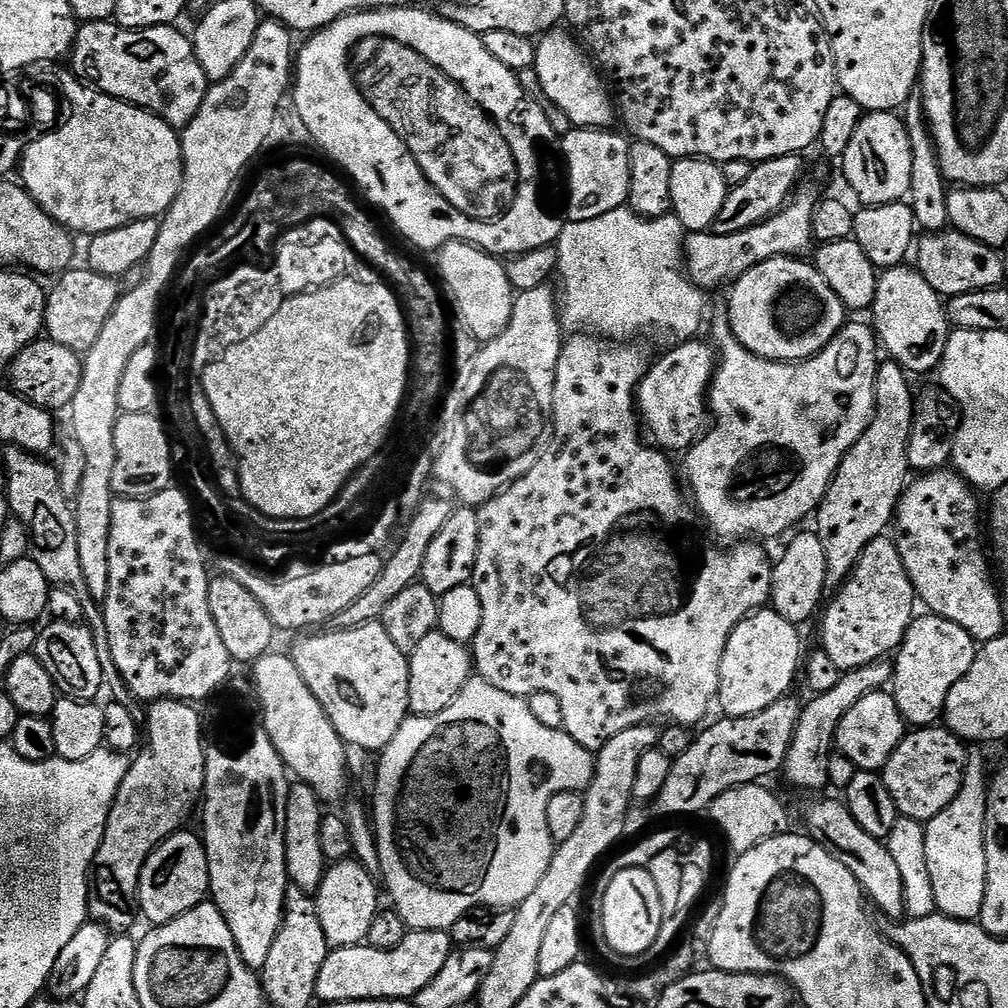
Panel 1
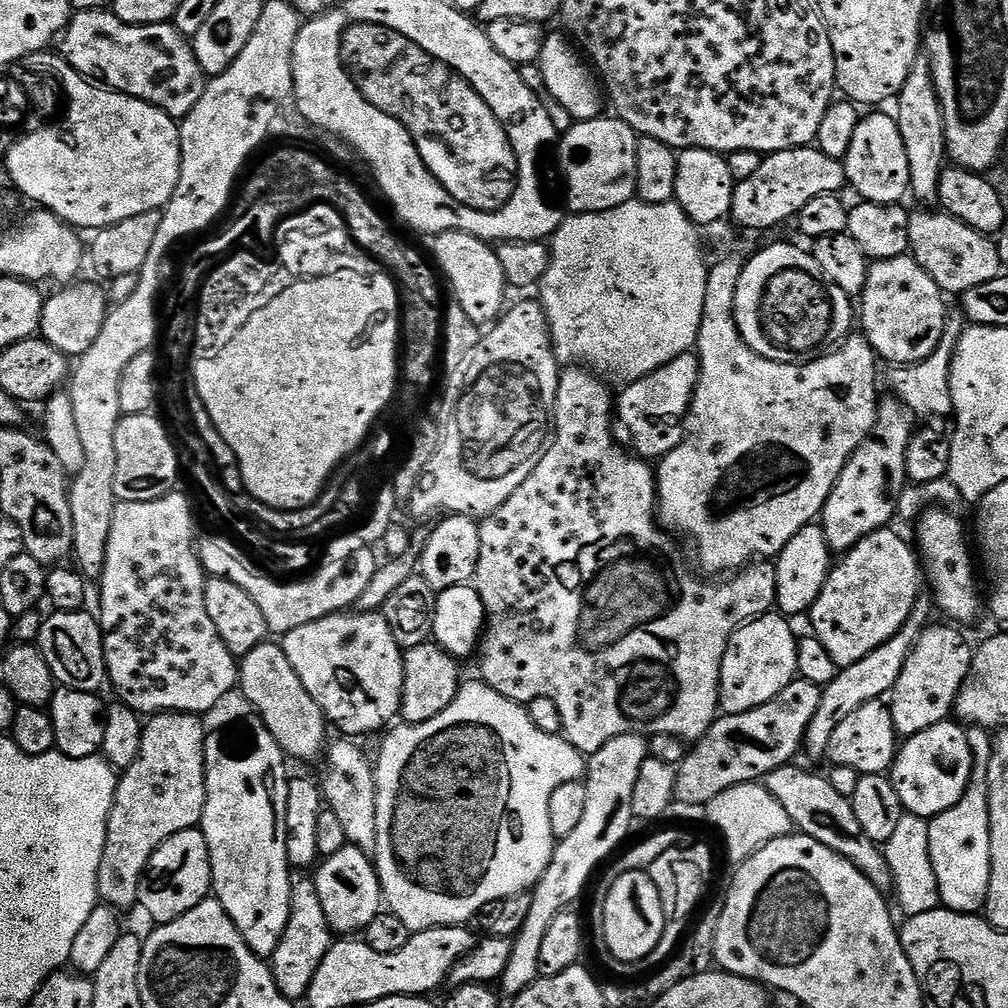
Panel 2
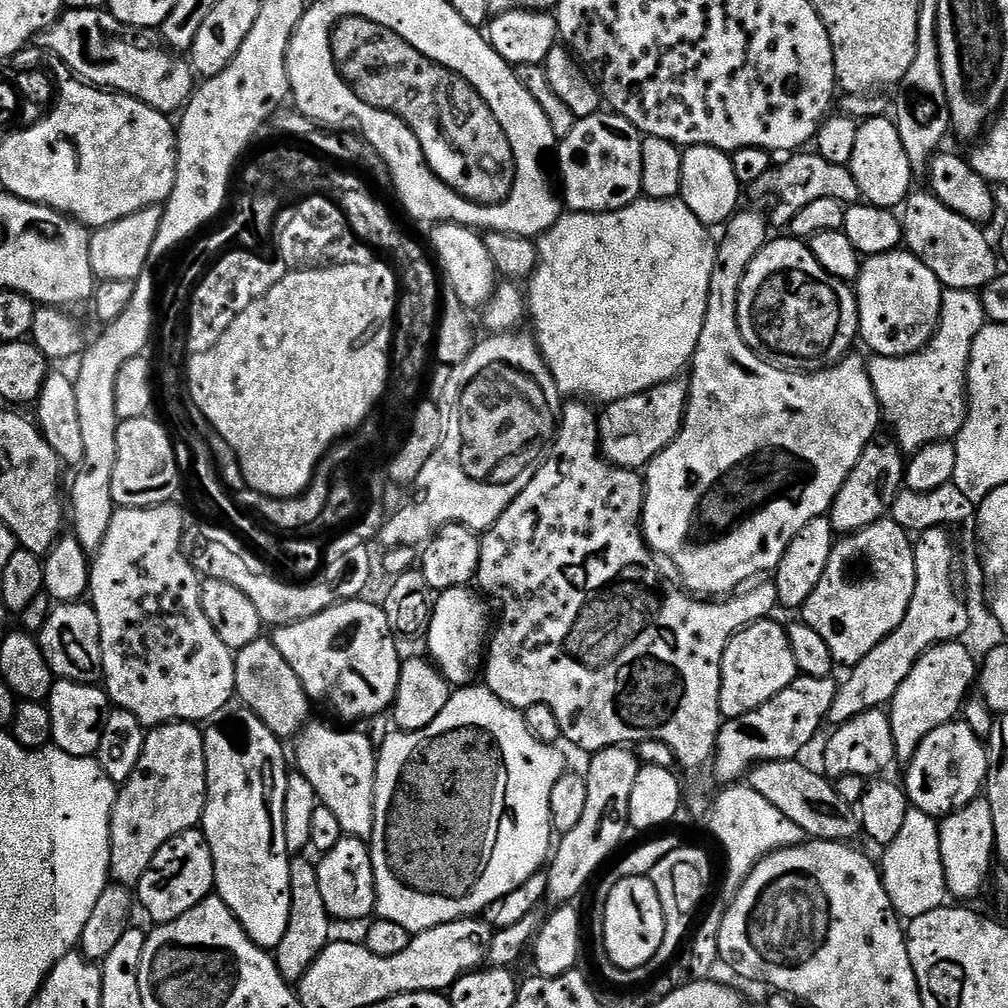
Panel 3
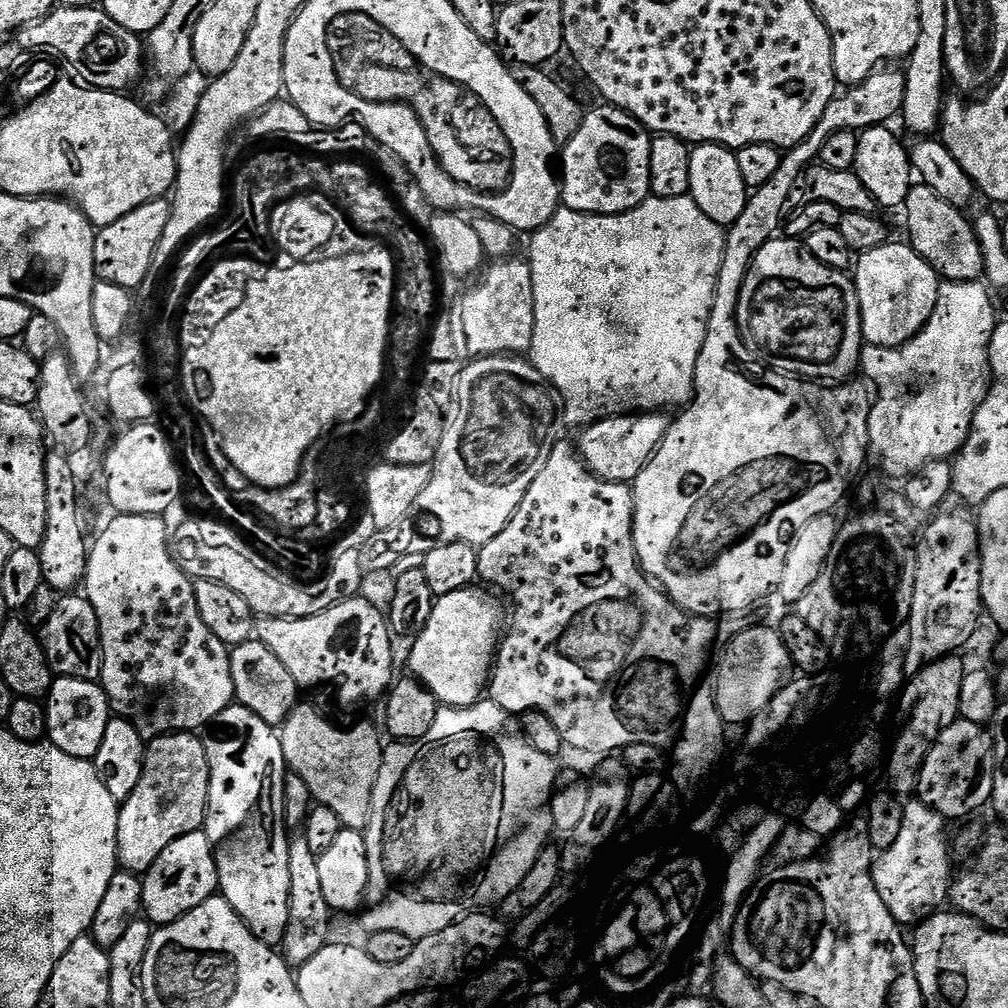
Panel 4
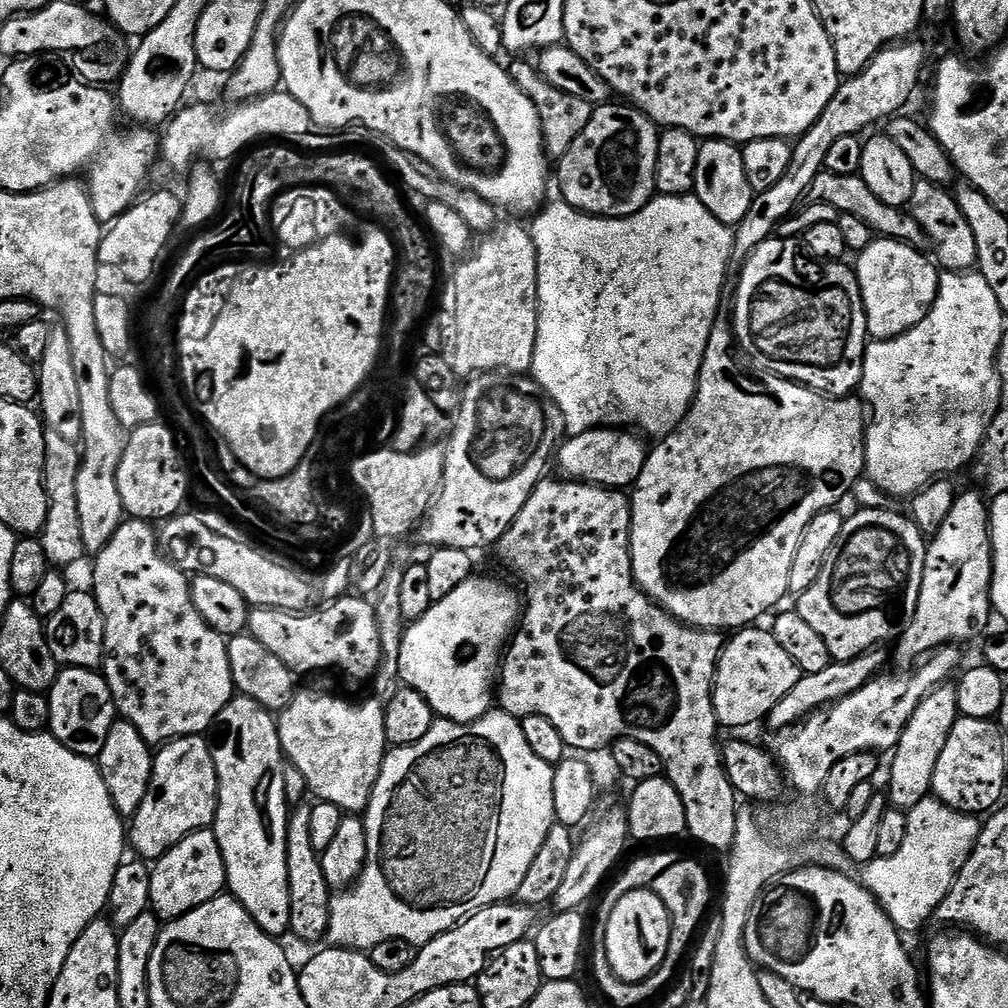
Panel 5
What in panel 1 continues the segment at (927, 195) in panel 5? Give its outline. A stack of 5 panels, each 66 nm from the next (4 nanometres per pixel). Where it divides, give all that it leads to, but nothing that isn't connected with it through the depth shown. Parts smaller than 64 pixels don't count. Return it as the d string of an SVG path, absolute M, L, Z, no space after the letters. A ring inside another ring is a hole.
M955 230L921 235L914 260L915 256L914 264L922 278L926 278L942 298L995 288L1005 283L1006 269L1002 266L1000 252Z

